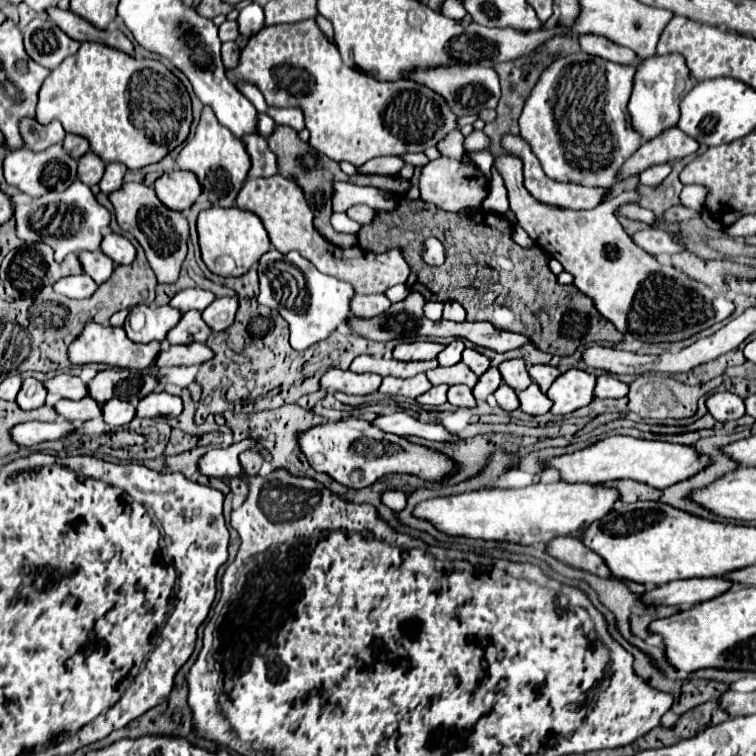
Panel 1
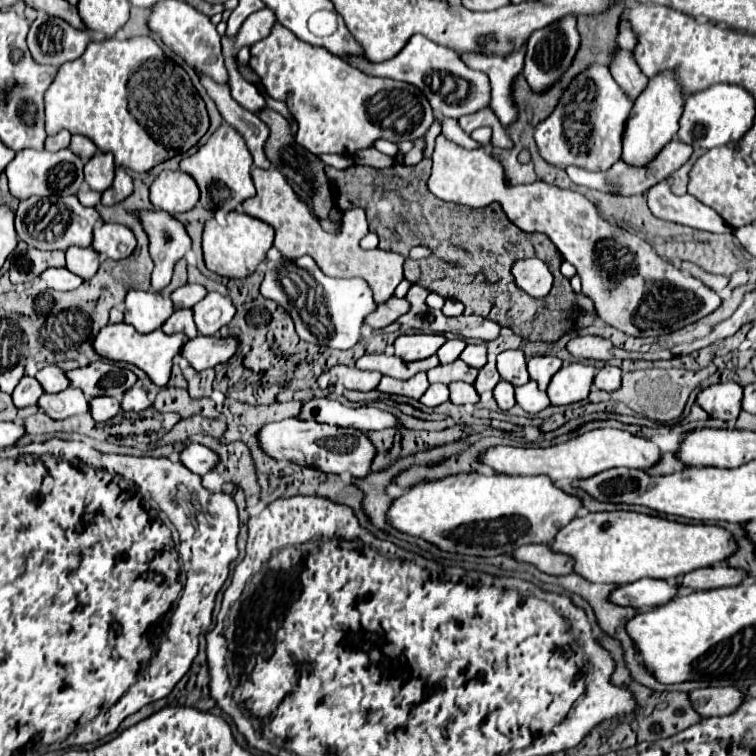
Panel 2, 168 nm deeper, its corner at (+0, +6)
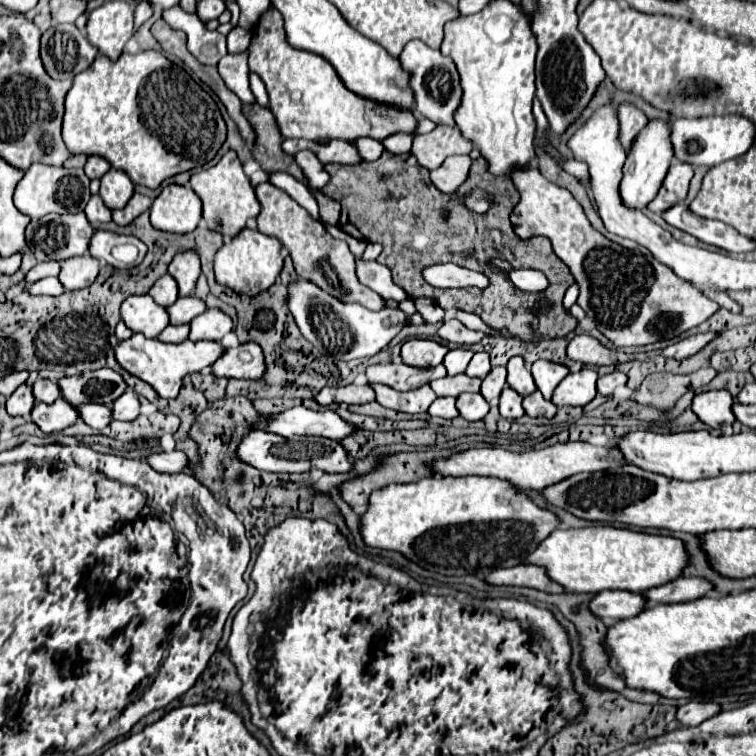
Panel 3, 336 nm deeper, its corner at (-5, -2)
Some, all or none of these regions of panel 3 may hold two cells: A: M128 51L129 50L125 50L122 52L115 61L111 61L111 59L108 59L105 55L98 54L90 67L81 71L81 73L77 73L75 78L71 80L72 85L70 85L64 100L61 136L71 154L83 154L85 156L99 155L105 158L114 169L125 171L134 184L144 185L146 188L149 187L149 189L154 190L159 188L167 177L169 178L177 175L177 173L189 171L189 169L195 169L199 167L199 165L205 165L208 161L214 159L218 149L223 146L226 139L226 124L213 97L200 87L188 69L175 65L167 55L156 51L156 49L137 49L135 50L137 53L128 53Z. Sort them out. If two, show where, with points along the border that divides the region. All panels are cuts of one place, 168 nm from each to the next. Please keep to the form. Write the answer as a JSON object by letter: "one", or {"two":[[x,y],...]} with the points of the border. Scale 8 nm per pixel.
{"A":"one"}

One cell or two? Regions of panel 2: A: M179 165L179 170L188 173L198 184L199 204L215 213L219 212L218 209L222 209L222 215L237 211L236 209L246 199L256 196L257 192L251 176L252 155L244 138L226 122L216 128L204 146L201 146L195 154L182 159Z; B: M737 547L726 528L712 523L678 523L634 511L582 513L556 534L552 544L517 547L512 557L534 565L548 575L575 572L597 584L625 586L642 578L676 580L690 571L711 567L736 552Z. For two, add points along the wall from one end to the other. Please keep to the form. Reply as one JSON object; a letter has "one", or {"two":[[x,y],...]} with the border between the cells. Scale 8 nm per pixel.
{"A":"one","B":{"two":[[549,544],[548,546],[554,552],[562,552],[573,560],[574,571]]}}

